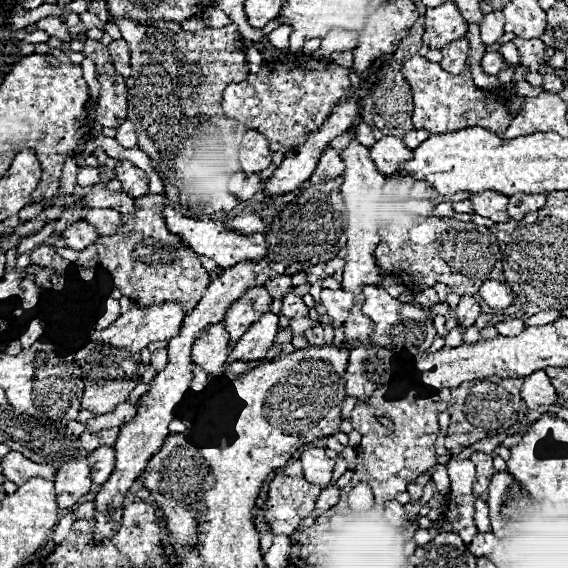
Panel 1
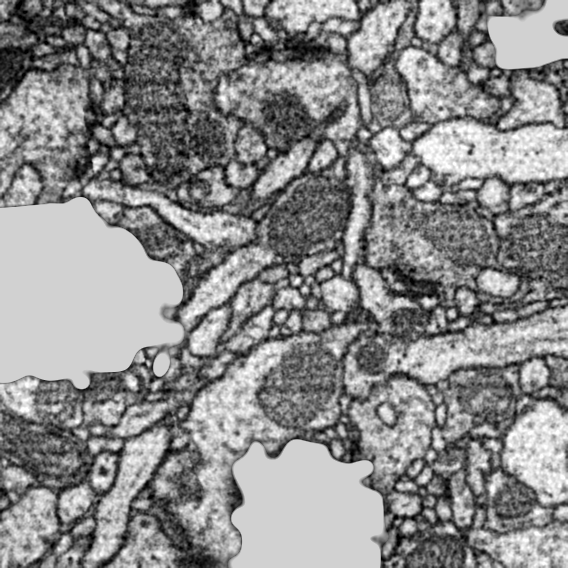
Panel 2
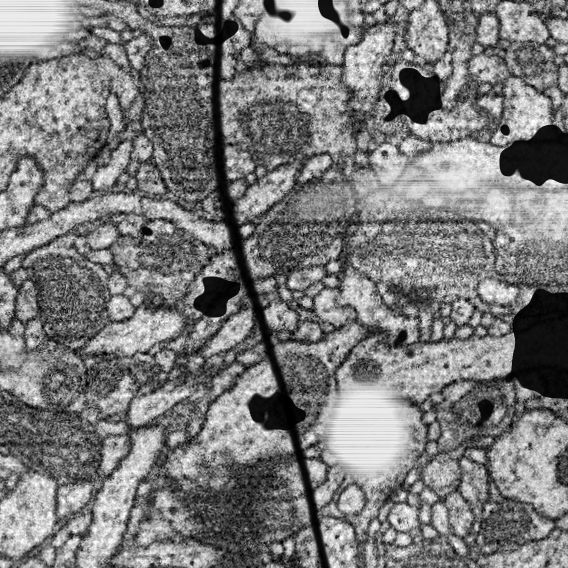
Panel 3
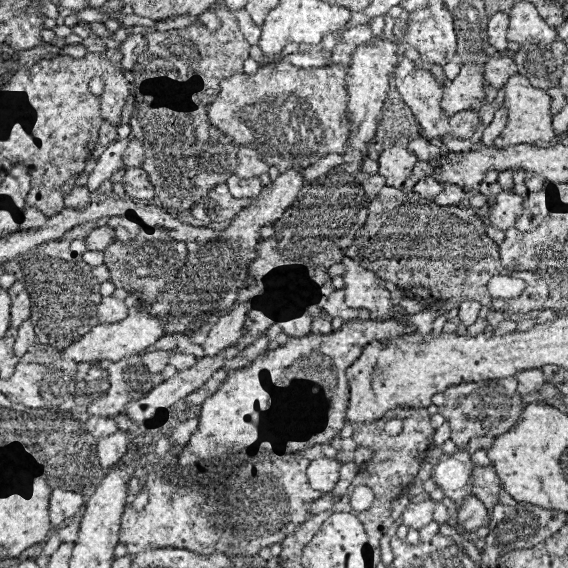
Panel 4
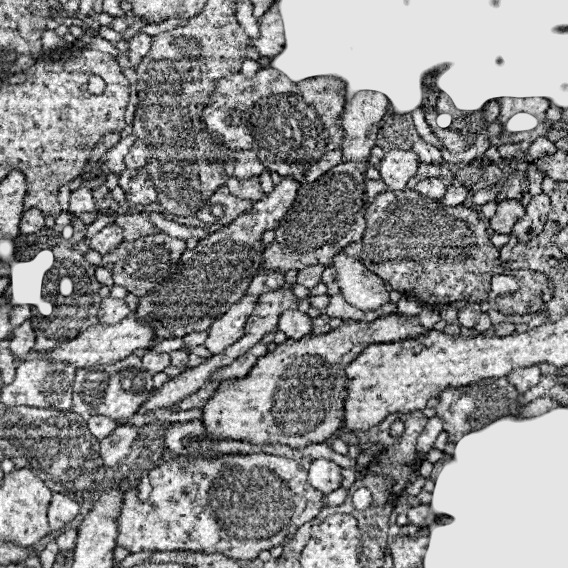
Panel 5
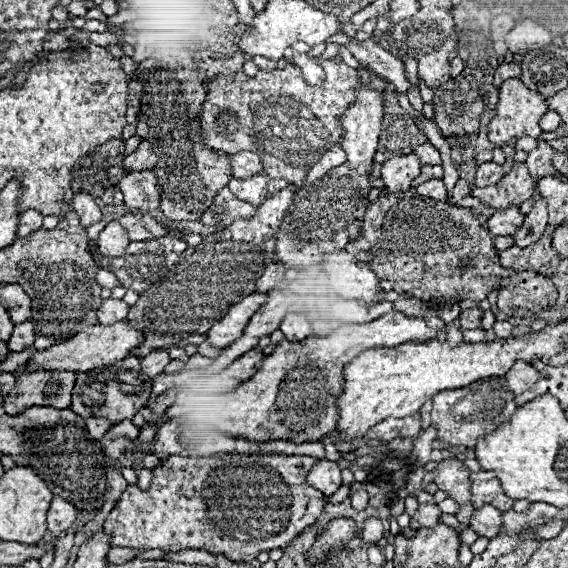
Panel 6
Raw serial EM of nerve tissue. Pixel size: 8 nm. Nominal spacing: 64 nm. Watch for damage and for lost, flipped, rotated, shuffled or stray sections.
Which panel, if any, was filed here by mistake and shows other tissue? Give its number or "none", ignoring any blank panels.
none

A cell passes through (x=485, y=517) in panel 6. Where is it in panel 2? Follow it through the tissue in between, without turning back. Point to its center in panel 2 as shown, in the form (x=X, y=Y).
(x=464, y=507)

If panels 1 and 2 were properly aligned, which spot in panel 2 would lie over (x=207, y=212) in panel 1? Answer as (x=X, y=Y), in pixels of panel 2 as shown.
(x=203, y=201)

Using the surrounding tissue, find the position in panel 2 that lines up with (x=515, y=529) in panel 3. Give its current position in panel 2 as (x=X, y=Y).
(x=520, y=517)

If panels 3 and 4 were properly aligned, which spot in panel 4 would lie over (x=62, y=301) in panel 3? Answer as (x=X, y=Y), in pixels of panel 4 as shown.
(x=54, y=302)

